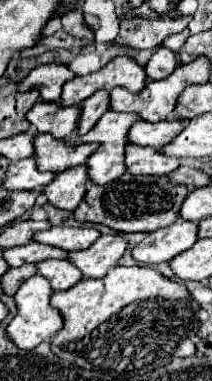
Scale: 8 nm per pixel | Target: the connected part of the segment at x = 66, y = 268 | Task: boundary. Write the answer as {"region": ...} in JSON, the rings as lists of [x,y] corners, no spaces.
{"region":[[[48,259],[38,263],[38,273],[44,275],[54,291],[64,291],[82,281],[82,271],[70,259]]]}

